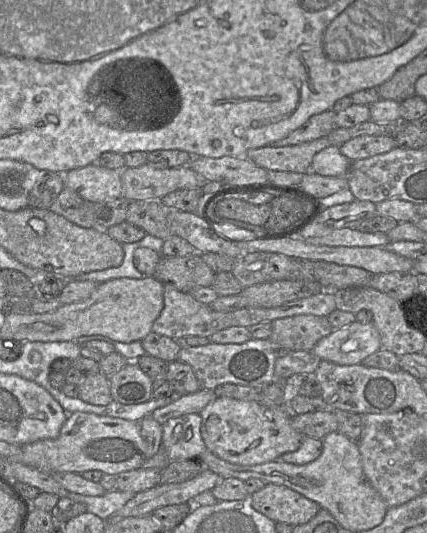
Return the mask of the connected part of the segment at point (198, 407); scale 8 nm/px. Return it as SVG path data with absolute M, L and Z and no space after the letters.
M200 389L193 394L184 395L172 403L157 408L151 413L151 417L163 425L169 419L186 414L199 414L210 402L217 398L214 390Z

